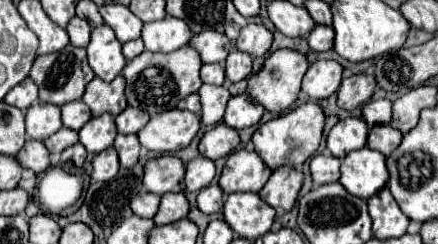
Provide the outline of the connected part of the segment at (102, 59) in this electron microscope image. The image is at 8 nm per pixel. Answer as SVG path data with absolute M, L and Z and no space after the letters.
M100 25L92 29L92 39L86 47L88 65L96 73L96 77L104 81L112 81L124 69L126 61L122 55L122 43L116 39L114 31L108 25Z

